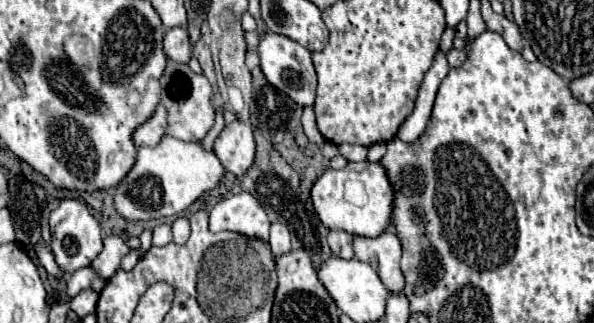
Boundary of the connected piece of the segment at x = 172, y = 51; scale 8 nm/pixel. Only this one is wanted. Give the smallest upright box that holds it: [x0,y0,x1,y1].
[164,27,190,63]

